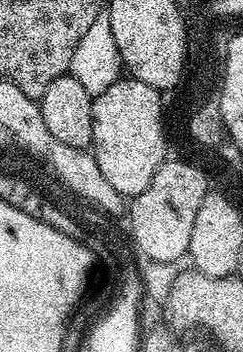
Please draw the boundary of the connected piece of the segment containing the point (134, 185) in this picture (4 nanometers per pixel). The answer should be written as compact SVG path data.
M122 76L107 92L96 95L93 99L93 145L91 153L97 159L99 172L107 176L107 181L115 192L122 196L136 196L151 184L151 176L165 161L164 143L161 140L162 126L159 121L159 112L162 110L157 90L147 84L143 84L138 78Z

